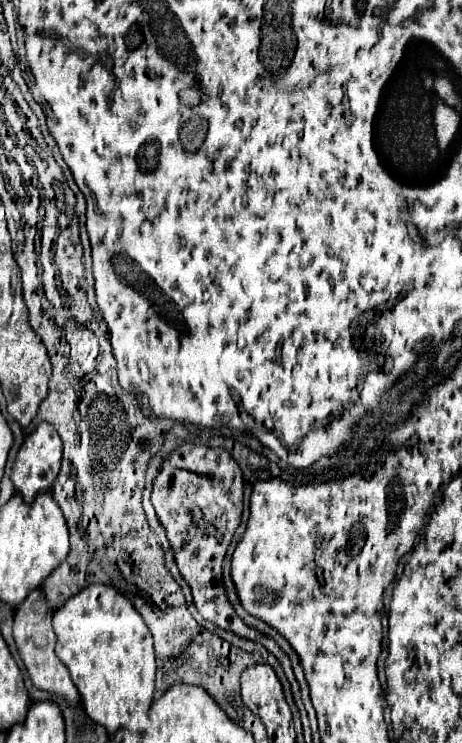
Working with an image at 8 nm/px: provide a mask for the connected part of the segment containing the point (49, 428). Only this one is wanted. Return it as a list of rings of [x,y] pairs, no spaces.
[[[42,422],[22,444],[14,468],[12,468],[12,484],[24,500],[32,502],[38,492],[50,492],[58,472],[60,472],[60,460],[62,460],[62,440],[56,432],[56,428],[48,422]]]

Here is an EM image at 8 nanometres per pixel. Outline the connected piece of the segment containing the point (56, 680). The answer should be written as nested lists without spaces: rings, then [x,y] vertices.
[[[40,588],[32,590],[24,600],[24,604],[20,604],[20,608],[16,608],[14,612],[14,640],[26,664],[32,684],[40,690],[48,690],[62,696],[70,708],[76,708],[80,704],[80,694],[72,684],[72,678],[68,676],[68,668],[60,662],[60,658],[56,658],[56,652],[54,652],[56,636],[52,630],[52,614],[54,614],[54,608],[48,604],[44,592]]]

